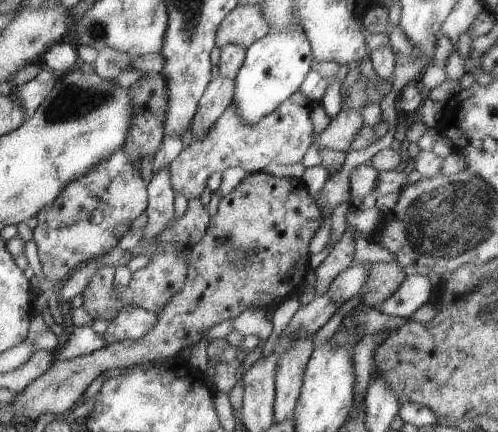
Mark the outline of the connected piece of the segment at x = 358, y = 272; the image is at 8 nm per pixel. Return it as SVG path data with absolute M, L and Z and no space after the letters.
M364 262L356 267L349 266L332 281L326 293L334 302L345 303L354 295L361 292L362 284L366 281L370 262Z

